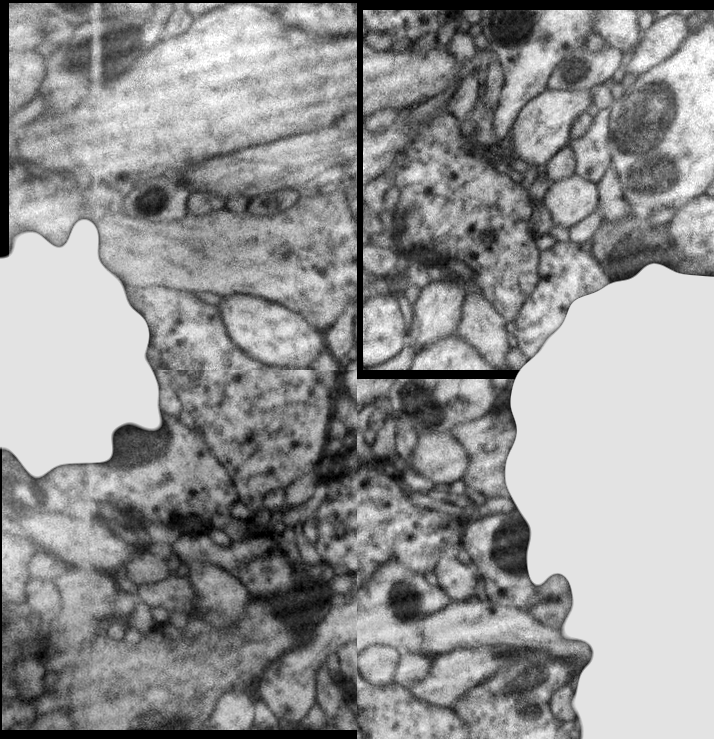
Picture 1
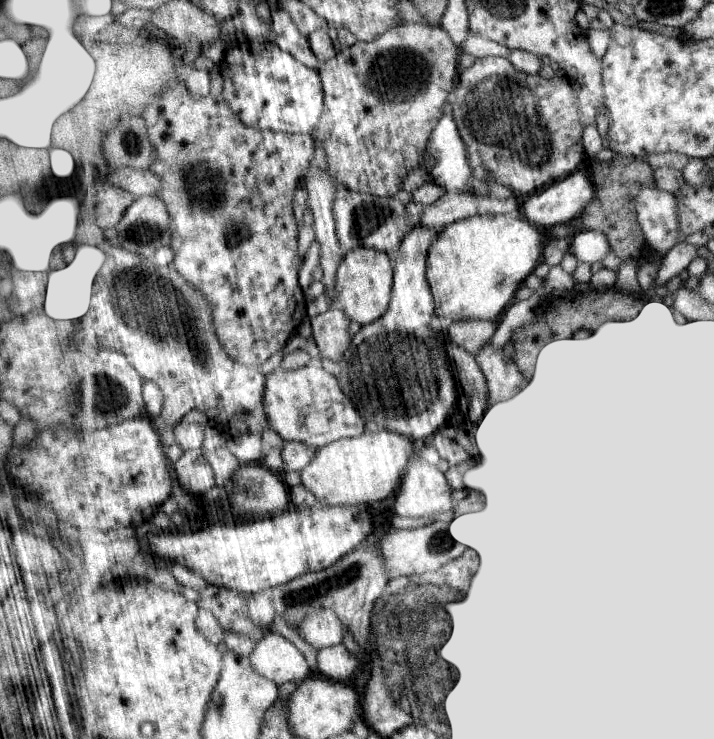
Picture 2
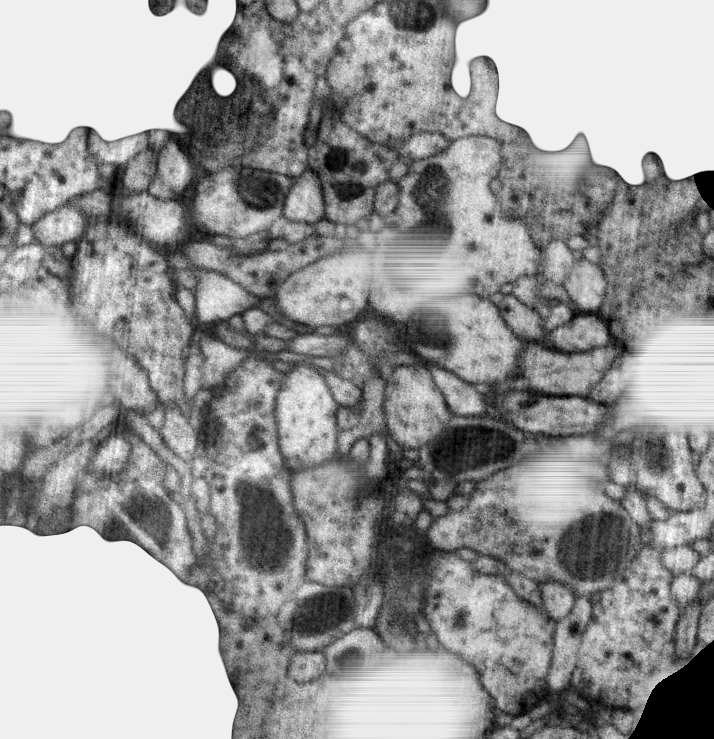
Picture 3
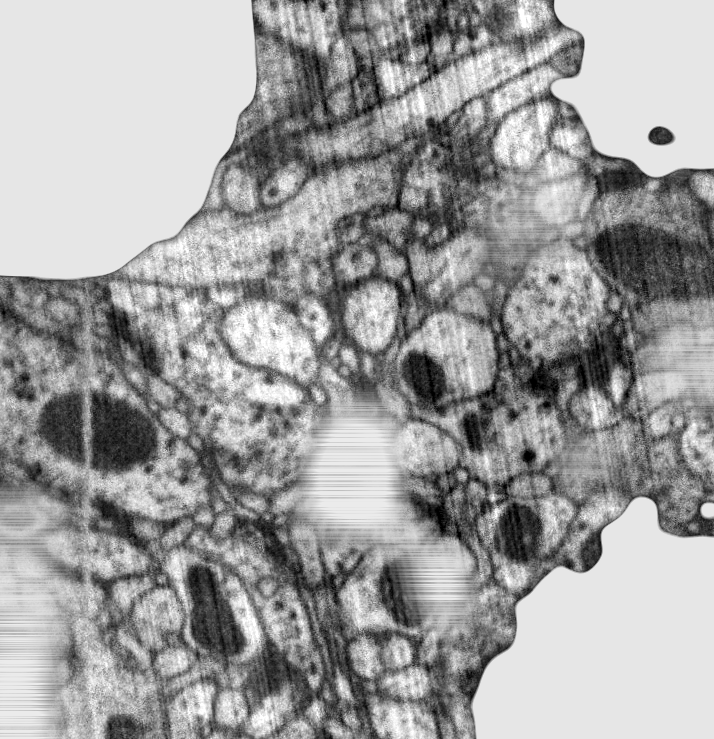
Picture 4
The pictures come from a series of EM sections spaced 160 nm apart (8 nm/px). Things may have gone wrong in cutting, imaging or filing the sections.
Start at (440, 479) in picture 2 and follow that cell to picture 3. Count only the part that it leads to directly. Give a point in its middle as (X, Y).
(306, 200)

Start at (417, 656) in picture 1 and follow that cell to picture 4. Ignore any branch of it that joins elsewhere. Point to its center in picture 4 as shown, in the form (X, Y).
(400, 653)

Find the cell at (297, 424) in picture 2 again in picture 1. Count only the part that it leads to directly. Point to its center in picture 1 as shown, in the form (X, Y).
(279, 337)

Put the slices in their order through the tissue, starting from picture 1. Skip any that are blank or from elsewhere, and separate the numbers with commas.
1, 4, 3, 2

